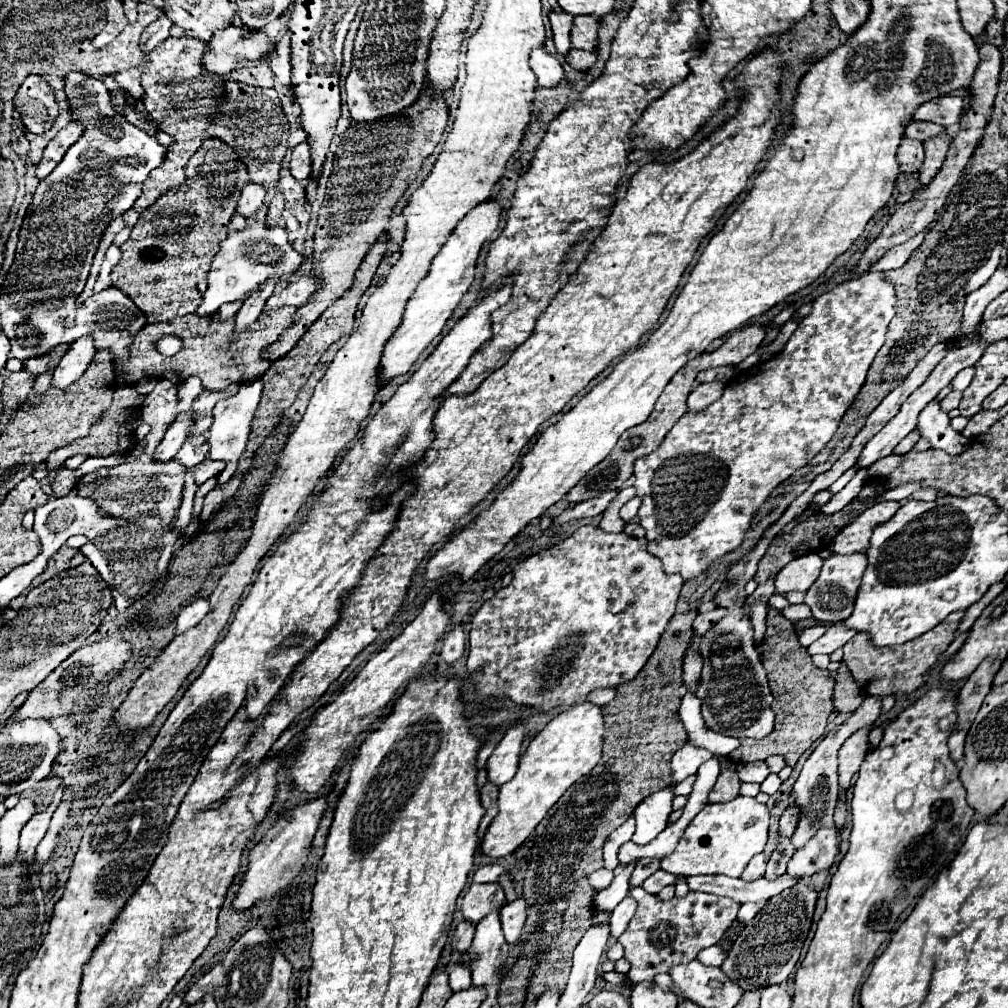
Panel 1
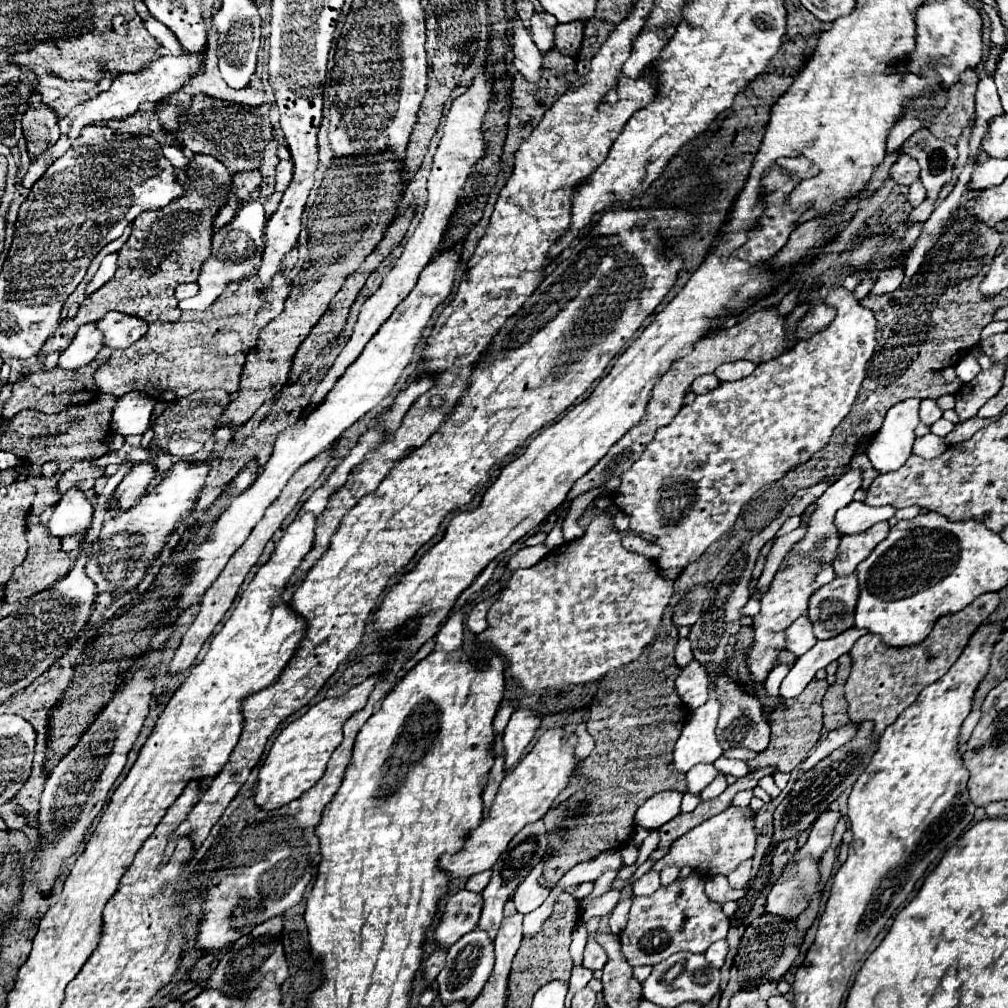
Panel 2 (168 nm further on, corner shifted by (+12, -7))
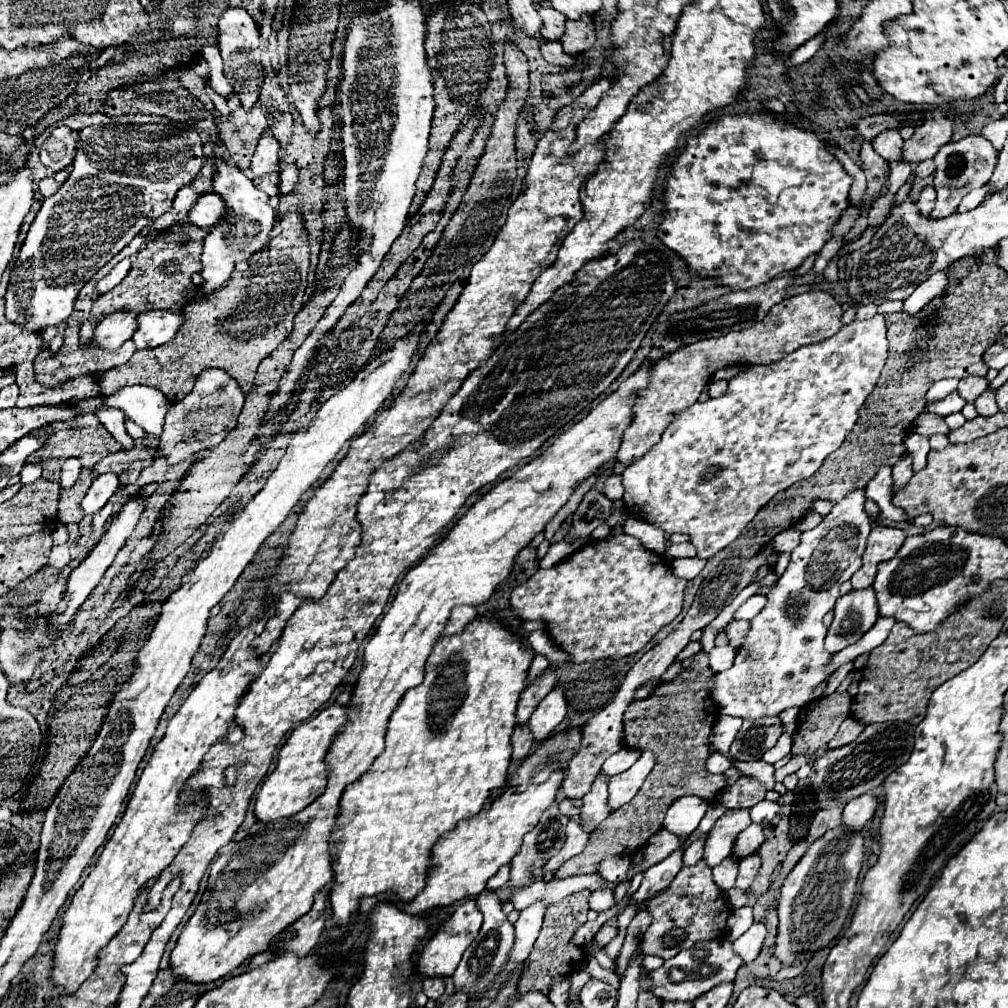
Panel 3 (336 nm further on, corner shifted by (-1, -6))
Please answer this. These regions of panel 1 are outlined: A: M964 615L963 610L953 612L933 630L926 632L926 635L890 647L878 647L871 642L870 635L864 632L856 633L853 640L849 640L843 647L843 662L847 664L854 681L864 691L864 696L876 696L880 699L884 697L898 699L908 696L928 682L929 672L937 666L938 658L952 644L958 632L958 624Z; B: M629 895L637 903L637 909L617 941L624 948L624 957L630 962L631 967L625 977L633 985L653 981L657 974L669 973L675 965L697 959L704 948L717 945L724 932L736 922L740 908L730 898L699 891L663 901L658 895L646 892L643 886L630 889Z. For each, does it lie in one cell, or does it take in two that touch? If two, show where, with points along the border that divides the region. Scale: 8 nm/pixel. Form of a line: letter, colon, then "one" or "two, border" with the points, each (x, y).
A: one
B: one

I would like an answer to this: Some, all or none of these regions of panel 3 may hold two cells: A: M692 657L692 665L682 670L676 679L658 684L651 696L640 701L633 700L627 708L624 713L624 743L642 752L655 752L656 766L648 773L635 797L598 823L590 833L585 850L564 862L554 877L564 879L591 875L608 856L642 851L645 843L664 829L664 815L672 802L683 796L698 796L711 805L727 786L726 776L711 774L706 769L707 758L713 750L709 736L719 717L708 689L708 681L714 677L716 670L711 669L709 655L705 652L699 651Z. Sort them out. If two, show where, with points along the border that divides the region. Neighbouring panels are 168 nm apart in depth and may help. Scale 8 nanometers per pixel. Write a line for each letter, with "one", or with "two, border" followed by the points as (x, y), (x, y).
A: one

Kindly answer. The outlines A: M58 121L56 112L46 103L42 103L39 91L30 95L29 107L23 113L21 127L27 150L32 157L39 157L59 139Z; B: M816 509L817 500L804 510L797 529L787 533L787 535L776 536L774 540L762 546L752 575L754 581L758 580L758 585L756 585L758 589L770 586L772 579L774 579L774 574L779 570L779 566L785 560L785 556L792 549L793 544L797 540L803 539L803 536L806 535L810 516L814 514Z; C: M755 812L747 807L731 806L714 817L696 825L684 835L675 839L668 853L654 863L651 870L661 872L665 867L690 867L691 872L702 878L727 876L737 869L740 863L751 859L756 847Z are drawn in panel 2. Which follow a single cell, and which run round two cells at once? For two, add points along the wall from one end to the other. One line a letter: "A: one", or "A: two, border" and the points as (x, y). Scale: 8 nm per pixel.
A: one
B: two, border (772, 541), (765, 560), (758, 579)
C: one

